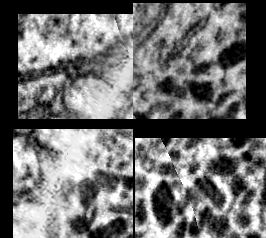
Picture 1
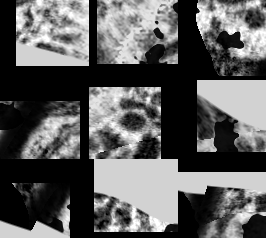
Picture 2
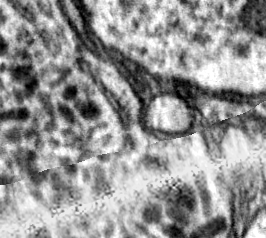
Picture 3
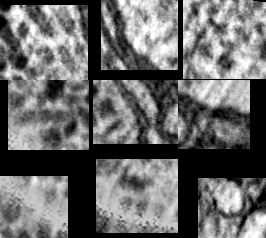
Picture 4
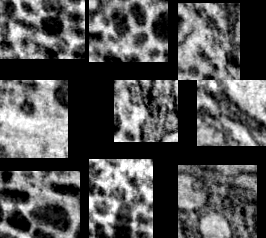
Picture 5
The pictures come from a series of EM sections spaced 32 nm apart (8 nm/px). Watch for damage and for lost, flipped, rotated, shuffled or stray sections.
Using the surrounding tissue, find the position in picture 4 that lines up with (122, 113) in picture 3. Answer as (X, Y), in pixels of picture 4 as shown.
(140, 116)

